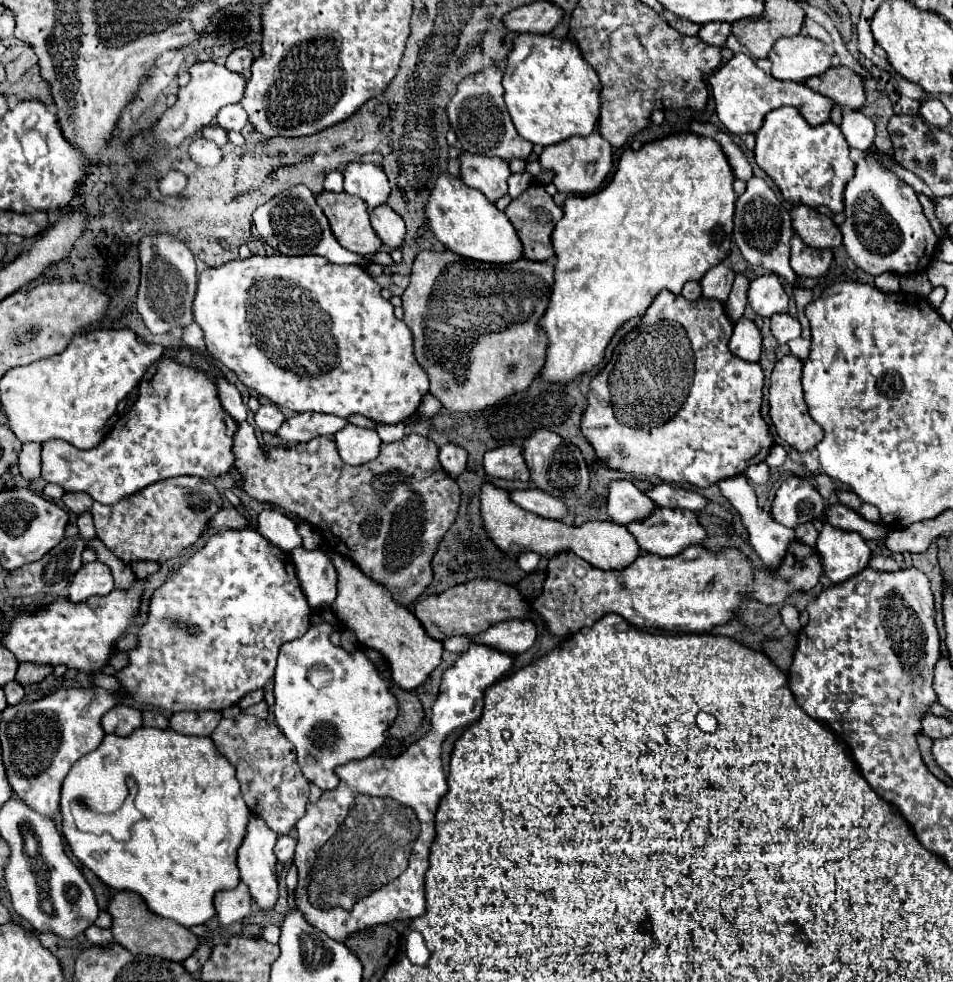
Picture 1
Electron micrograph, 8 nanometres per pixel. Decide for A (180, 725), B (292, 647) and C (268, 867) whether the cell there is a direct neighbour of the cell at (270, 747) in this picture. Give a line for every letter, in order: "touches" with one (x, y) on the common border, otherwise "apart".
A: touches (216, 726)
B: touches (294, 751)
C: touches (266, 822)

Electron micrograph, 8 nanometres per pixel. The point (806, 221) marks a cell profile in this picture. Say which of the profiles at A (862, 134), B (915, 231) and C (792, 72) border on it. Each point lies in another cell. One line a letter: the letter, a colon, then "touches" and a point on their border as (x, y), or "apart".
A: apart
B: touches (841, 234)
C: apart

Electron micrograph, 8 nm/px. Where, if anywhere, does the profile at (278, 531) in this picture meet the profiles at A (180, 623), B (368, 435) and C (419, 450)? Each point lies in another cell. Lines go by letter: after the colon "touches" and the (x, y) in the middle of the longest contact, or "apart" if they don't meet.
A: touches (270, 542)
B: apart
C: touches (280, 510)

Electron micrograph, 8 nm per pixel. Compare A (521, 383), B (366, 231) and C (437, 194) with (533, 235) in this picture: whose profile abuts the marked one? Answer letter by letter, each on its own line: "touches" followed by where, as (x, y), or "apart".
A: touches (537, 260)
B: apart
C: touches (515, 231)

